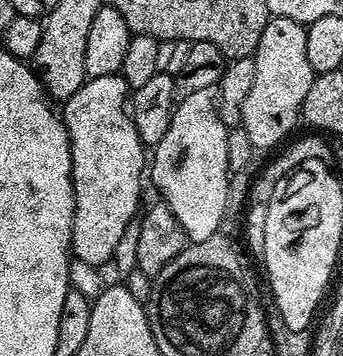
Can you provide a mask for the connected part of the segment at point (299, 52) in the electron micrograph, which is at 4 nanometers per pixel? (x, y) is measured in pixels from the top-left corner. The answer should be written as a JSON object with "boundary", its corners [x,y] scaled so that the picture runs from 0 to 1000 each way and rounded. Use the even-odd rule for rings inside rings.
{"boundary":[[[787,45],[778,76],[767,76],[767,98],[755,98],[749,146],[738,152],[743,177],[743,233],[732,242],[732,258],[708,289],[708,323],[700,354],[714,360],[720,382],[738,404],[741,421],[784,419],[808,407],[854,360],[866,340],[880,337],[878,292],[895,278],[895,256],[907,256],[907,233],[915,222],[913,191],[895,166],[895,98],[892,73],[875,70],[860,53]]]}

